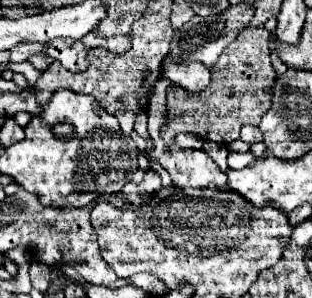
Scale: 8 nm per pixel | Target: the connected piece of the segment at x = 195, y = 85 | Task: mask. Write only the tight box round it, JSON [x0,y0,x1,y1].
[161,59,209,91]

